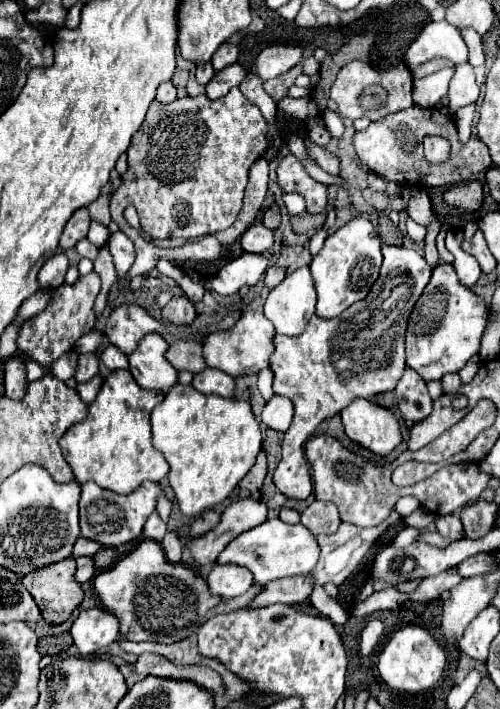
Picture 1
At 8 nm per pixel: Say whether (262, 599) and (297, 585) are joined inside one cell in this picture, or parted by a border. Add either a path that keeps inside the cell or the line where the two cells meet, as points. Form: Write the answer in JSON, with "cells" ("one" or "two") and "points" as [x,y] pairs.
{"cells":"one","points":[[295,591]]}

